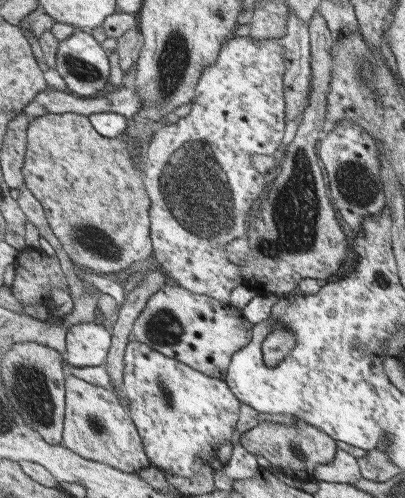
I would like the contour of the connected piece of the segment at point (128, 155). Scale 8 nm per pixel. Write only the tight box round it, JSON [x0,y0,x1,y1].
[23,113,155,274]

